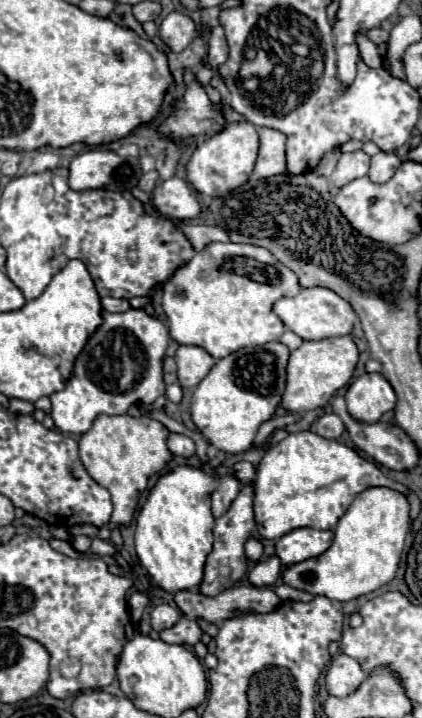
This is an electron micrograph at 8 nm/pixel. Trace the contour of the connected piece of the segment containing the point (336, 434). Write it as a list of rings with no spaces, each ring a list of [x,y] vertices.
[[[324,414],[316,422],[316,434],[322,438],[338,440],[342,436],[342,432],[344,432],[344,422],[336,414]]]

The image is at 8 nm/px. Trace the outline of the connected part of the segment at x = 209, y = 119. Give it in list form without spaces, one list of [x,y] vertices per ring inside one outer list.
[[[190,72],[184,74],[184,82],[186,96],[174,104],[176,112],[162,122],[160,130],[174,138],[214,136],[216,132],[220,132],[220,128],[226,126],[224,112],[210,102],[208,94]]]

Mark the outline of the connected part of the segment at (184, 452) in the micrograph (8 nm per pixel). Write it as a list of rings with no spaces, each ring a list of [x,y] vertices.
[[[170,433],[167,439],[167,446],[174,456],[182,456],[182,458],[192,458],[196,454],[196,444],[190,436],[186,434]]]

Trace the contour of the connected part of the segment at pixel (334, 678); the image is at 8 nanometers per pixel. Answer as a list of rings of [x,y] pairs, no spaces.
[[[340,652],[332,658],[330,668],[326,672],[326,690],[332,696],[348,696],[364,680],[366,680],[366,674],[360,668],[360,664],[354,658]]]

